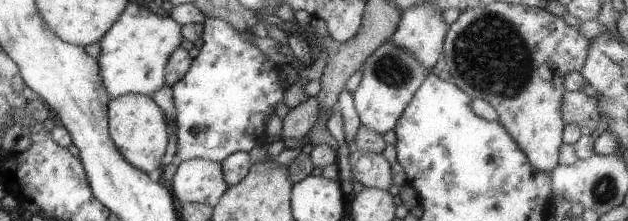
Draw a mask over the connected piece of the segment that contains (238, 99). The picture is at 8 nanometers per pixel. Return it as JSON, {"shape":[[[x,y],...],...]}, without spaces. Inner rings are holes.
{"shape":[[[205,18],[197,56],[191,60],[187,73],[171,86],[176,113],[174,155],[181,161],[201,158],[220,162],[230,153],[248,152],[253,145],[264,142],[264,123],[267,117],[273,114],[275,104],[282,101],[285,92],[278,77],[280,70],[275,60],[262,53],[251,42],[241,38],[239,32],[226,21],[221,18]]]}

